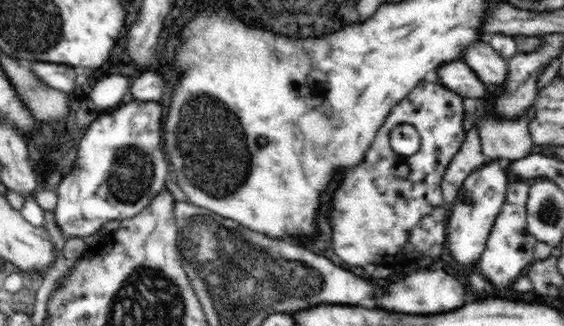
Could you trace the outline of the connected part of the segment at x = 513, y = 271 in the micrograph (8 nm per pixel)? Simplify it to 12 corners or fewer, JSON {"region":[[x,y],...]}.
{"region":[[529,184],[508,187],[477,270],[511,287],[534,259]]}

